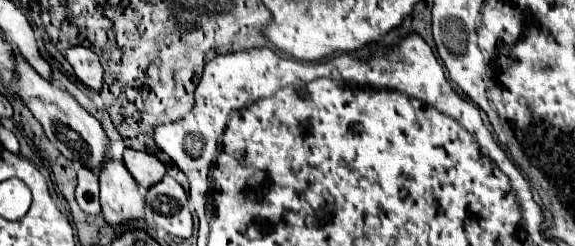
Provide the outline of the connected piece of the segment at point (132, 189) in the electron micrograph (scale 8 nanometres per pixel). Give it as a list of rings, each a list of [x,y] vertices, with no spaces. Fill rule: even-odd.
[[[107,158],[99,172],[99,188],[101,188],[101,206],[105,220],[125,226],[137,226],[143,220],[145,196],[137,180],[129,174],[123,160]]]

